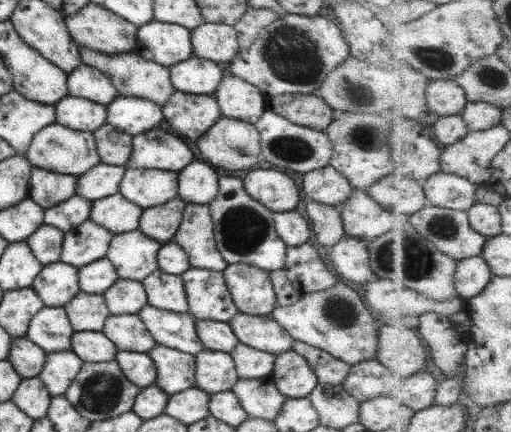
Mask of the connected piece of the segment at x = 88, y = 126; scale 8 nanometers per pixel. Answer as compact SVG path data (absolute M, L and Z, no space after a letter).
M66 96L54 105L55 122L74 131L93 132L105 124L106 108L81 97Z

